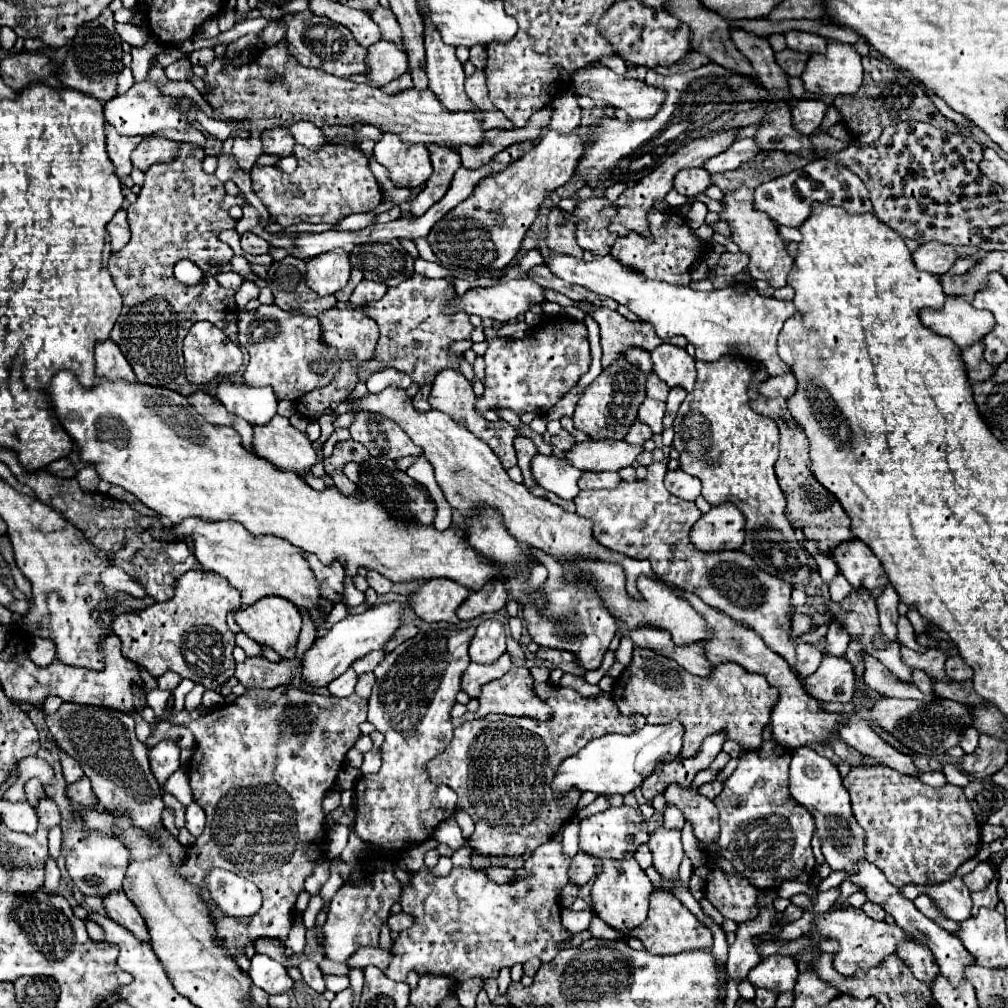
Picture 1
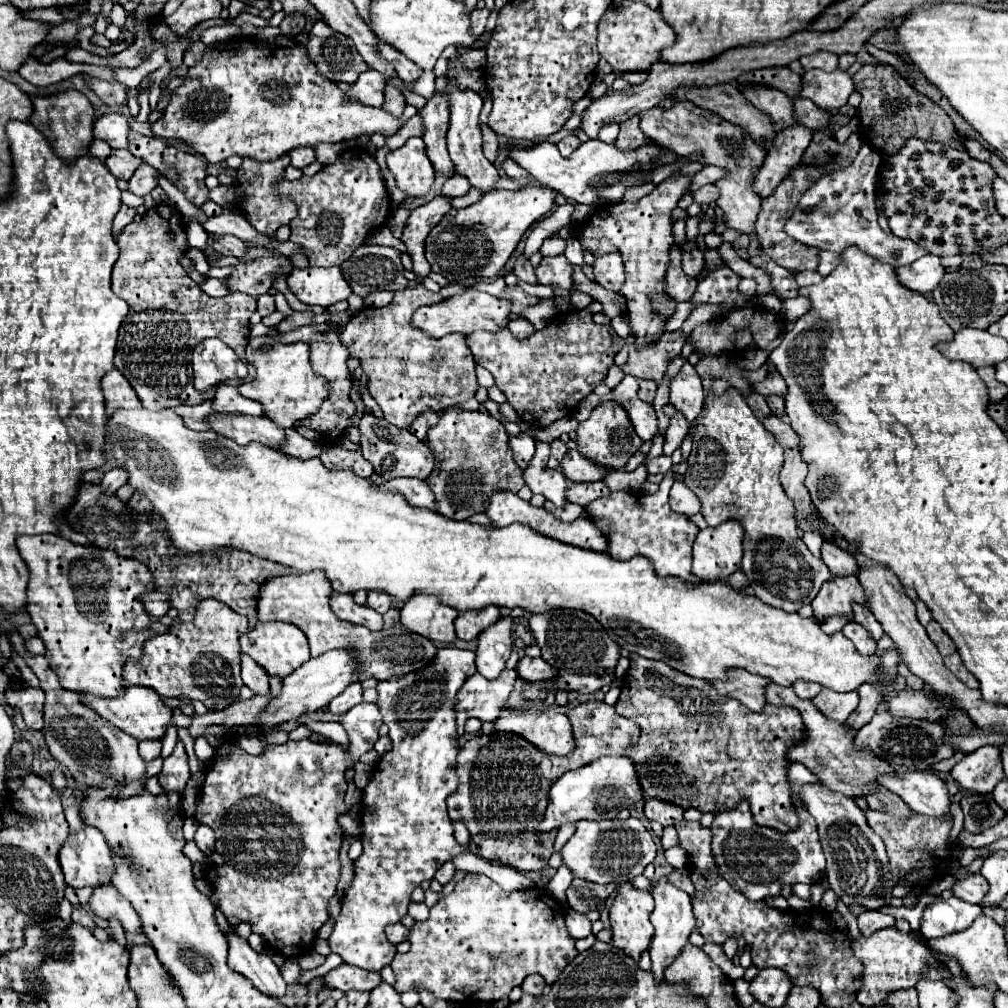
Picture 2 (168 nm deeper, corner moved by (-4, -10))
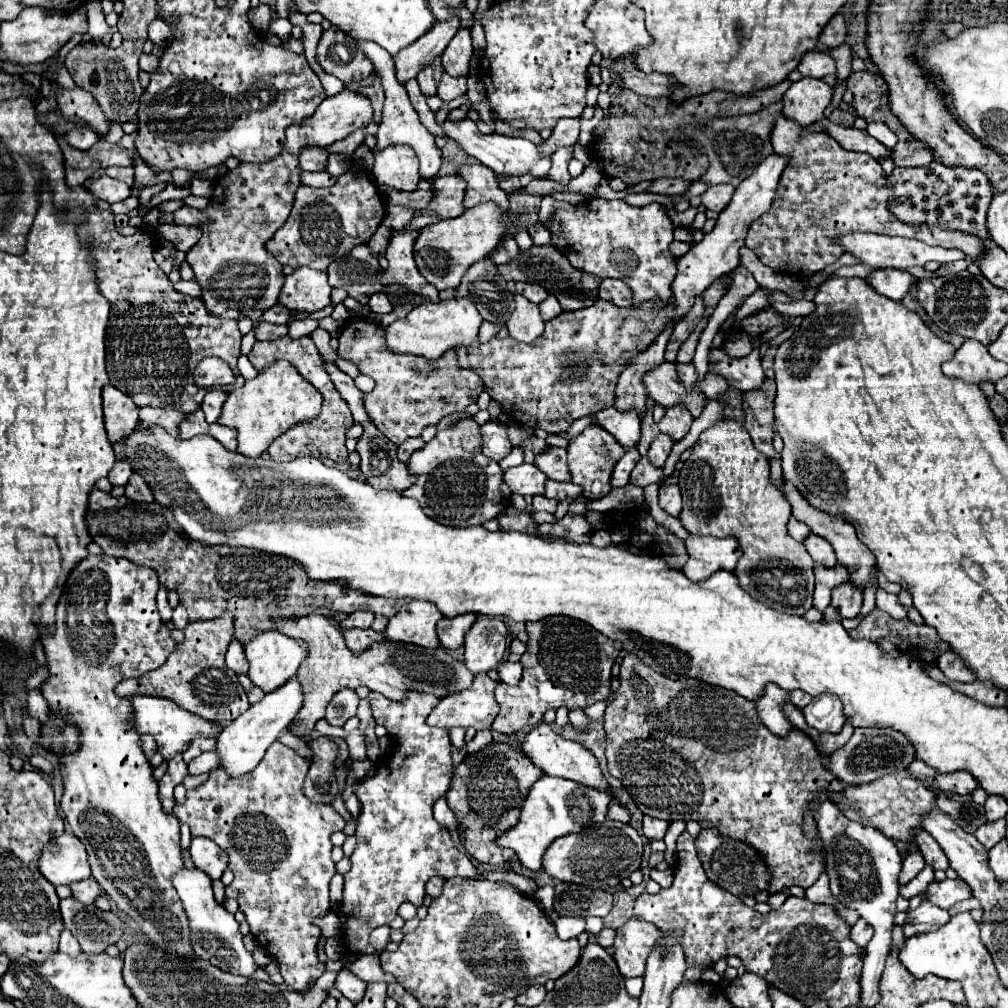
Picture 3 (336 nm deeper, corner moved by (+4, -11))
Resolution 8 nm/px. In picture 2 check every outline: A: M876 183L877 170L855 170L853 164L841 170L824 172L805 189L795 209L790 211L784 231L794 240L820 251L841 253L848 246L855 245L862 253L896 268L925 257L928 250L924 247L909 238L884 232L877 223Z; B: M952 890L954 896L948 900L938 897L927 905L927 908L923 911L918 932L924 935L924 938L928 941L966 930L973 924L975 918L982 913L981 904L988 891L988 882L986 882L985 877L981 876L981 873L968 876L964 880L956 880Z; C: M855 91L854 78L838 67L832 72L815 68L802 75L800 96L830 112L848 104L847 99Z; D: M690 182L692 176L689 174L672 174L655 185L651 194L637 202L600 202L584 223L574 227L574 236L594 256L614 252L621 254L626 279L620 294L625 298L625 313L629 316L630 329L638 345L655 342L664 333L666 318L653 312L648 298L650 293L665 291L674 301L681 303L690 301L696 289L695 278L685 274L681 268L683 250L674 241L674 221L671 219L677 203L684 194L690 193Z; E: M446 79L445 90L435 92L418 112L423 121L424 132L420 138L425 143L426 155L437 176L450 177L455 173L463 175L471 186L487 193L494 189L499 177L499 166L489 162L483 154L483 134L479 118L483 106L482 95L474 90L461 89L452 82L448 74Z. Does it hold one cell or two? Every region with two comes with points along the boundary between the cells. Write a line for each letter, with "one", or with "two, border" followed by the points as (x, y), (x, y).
A: one
B: two, border (954, 896), (956, 895), (970, 903), (980, 905)
C: one
D: two, border (675, 245), (668, 251), (668, 266), (662, 277), (664, 290)
E: two, border (445, 90), (449, 113), (445, 143), (456, 172)

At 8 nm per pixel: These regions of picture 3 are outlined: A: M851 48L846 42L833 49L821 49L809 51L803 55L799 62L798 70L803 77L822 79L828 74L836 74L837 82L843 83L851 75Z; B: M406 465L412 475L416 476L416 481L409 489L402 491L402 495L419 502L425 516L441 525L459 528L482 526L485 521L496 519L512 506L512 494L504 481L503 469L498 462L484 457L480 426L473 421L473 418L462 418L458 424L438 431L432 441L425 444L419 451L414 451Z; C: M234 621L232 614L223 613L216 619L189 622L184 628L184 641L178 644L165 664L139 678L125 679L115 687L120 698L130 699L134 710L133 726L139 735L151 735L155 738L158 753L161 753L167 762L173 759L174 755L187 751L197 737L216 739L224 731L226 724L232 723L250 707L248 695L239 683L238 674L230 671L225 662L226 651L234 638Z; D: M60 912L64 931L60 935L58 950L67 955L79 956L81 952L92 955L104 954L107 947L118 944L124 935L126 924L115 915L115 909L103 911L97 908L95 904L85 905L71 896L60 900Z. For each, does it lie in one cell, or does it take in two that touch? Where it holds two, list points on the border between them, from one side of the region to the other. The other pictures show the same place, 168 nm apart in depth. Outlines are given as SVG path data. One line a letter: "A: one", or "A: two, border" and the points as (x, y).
A: two, border (825, 49), (834, 60), (836, 73)
B: one
C: two, border (130, 699), (134, 695), (169, 698), (206, 720), (224, 725)
D: two, border (64, 928), (70, 932), (82, 951)

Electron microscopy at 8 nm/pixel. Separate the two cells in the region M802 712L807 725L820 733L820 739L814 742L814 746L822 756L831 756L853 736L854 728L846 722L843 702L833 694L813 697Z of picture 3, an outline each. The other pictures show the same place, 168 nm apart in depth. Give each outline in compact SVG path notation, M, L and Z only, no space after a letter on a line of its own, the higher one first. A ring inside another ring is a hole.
M823 693L813 697L811 703L802 712L807 725L820 734L840 733L846 723L843 702L833 694Z
M850 722L844 723L843 730L837 734L823 733L820 734L818 742L814 742L817 751L822 756L831 756L833 752L837 751L840 747L843 747L851 736L853 736L853 725Z

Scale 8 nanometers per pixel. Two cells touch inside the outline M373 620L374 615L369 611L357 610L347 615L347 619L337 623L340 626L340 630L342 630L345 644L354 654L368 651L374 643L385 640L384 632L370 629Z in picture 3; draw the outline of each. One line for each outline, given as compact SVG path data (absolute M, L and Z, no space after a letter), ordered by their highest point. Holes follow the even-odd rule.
M357 610L347 615L347 619L343 619L340 623L340 630L346 630L346 628L358 628L358 629L370 629L373 624L374 615L369 611Z
M346 628L342 630L342 635L345 644L354 654L368 651L374 643L385 640L384 632L377 632L374 629Z

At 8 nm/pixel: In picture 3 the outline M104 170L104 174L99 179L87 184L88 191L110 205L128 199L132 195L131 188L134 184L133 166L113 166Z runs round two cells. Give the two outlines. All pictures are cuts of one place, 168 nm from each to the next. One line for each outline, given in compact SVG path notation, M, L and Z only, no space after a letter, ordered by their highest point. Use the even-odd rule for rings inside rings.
M127 166L127 167L108 167L104 169L104 174L109 175L109 177L112 177L112 179L117 179L118 181L123 181L123 183L126 184L126 186L129 186L130 188L133 187L134 182L134 169L133 166Z
M102 174L99 179L88 183L87 188L94 197L107 201L110 205L128 199L132 195L129 186L126 186L123 181L112 179L112 177L109 177L107 174Z

